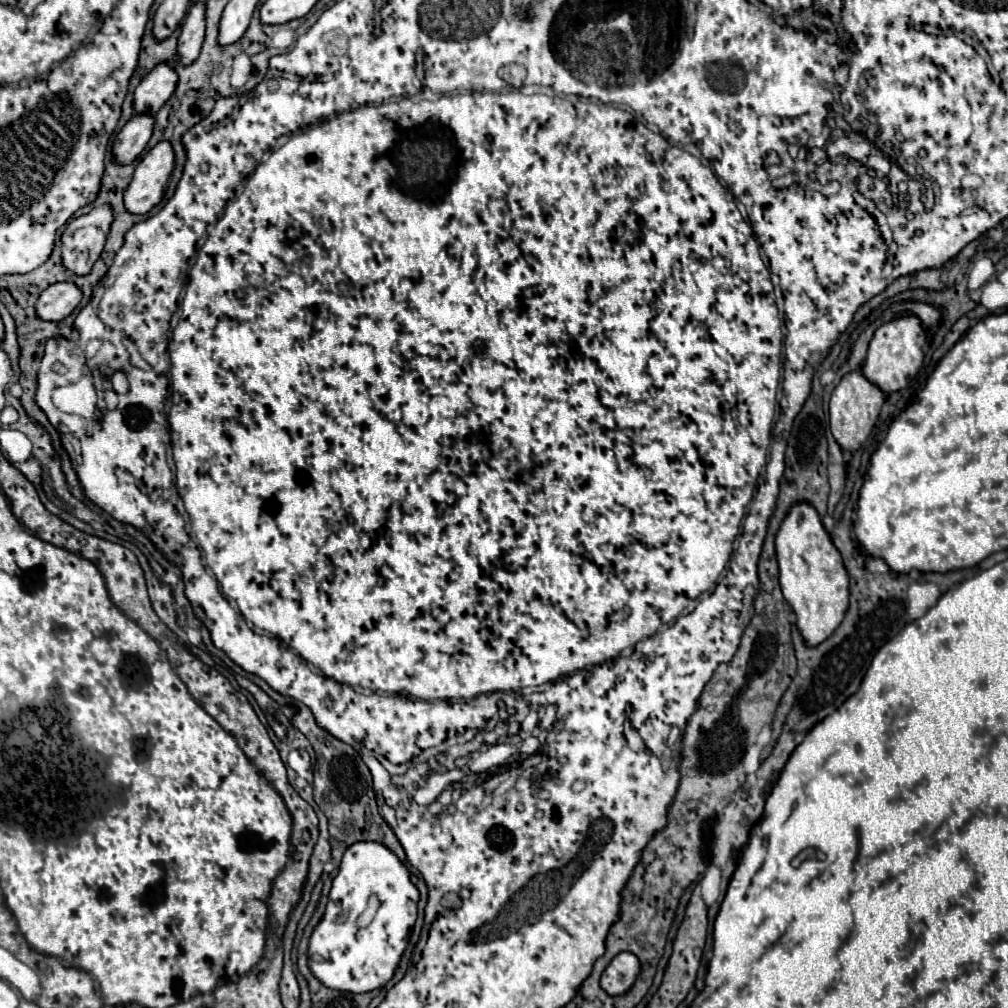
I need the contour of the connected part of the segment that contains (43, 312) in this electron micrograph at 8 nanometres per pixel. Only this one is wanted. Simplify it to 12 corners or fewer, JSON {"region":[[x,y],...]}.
{"region":[[73,282],[41,292],[35,312],[61,322],[81,302]]}

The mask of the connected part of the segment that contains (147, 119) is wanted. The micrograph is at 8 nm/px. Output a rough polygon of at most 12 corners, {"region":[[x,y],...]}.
{"region":[[137,114],[117,134],[115,164],[133,164],[153,132],[153,116]]}

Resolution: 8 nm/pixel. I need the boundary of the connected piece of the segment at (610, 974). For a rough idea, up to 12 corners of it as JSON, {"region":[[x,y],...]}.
{"region":[[619,952],[601,974],[607,994],[625,994],[639,960]]}

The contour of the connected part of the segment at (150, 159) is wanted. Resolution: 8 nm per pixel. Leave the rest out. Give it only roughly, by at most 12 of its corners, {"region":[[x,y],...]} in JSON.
{"region":[[153,146],[135,166],[123,192],[129,214],[161,202],[173,150]]}

